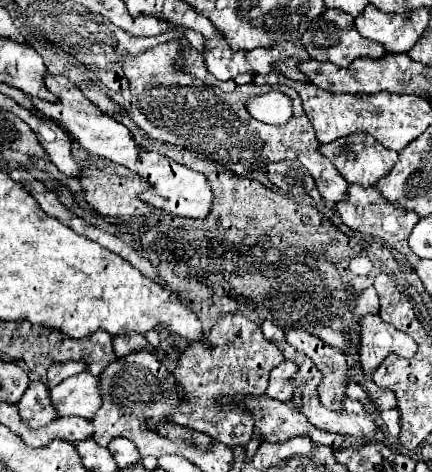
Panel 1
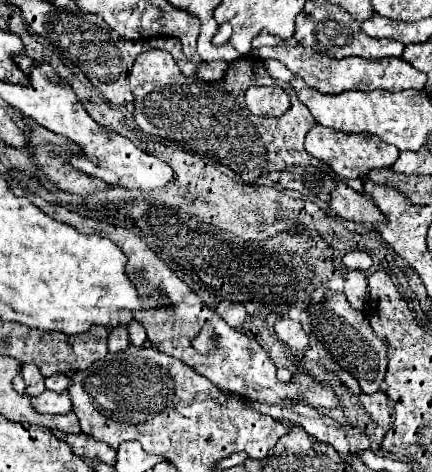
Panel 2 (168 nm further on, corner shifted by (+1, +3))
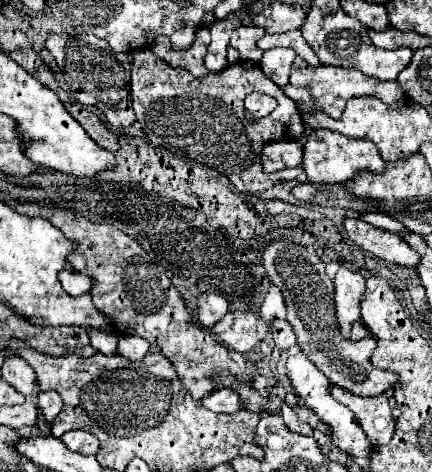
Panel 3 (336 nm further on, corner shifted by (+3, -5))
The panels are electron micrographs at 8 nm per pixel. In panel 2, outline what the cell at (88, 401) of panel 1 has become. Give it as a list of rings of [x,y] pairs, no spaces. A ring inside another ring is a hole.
[[[45,390],[41,396],[33,396],[31,404],[41,414],[67,414],[73,410],[69,392],[51,392]]]

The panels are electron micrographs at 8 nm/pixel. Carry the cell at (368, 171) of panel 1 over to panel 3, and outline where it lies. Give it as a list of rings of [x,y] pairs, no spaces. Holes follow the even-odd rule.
[[[315,130],[313,136],[309,136],[305,148],[303,148],[303,170],[307,174],[309,182],[315,184],[341,184],[347,180],[353,180],[353,174],[359,170],[369,172],[381,172],[385,162],[379,156],[379,150],[369,140],[357,140],[343,136],[333,130]]]

